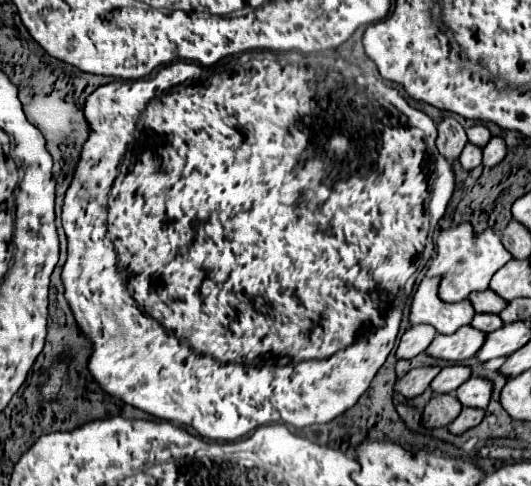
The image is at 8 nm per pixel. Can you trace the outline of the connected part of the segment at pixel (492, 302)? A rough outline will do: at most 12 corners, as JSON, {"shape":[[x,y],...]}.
{"shape":[[484,290],[472,292],[470,302],[480,314],[500,314],[506,300]]}

